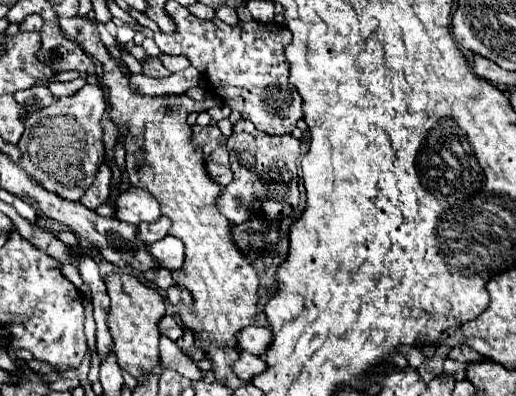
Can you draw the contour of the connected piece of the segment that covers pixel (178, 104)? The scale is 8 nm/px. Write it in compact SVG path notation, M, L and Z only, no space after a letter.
M80 16L74 18L60 18L58 26L62 34L76 42L90 58L102 64L102 78L98 84L108 90L108 104L110 104L110 120L118 126L118 136L122 136L124 150L126 150L126 172L130 186L142 186L146 188L160 204L162 216L172 220L172 226L168 230L168 236L180 238L184 242L184 264L182 268L174 270L174 282L186 290L190 290L194 304L192 312L198 318L198 326L194 328L198 346L210 356L214 370L220 374L222 370L232 370L232 362L238 360L240 346L238 346L238 332L252 326L256 322L256 304L258 304L258 288L260 278L252 262L234 246L234 240L230 238L230 222L218 212L216 200L222 194L222 186L218 186L206 172L206 162L202 150L192 142L192 128L186 124L186 116L194 112L196 102L188 94L180 96L144 96L136 94L130 88L130 72L124 70L124 64L114 60L106 46L100 40L100 34L96 30L96 24L90 20L84 20Z

